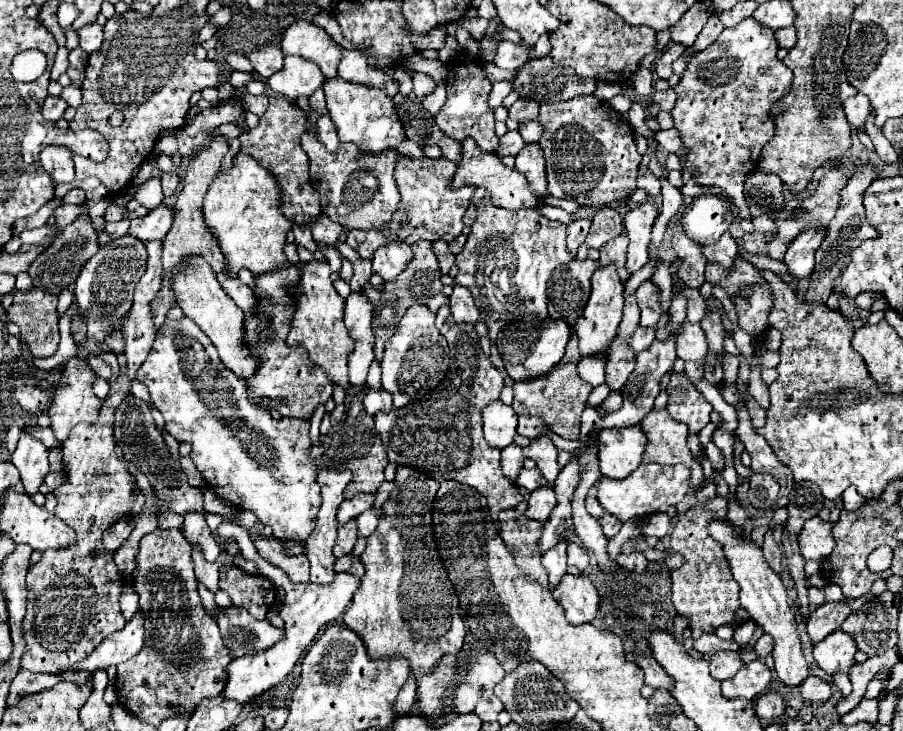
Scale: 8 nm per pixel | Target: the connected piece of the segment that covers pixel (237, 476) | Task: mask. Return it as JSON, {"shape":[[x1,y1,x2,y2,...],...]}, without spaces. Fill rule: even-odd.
{"shape":[[189,317,181,321,167,319,159,327,153,349,137,371,137,381,147,385,153,405,165,417,169,435,177,441,191,443,191,459,203,479,205,475,209,477,209,487,215,493,231,501,237,509,253,511,261,523,273,527,275,539,307,539,311,535,321,507,321,491,317,485,317,467,309,455,309,421,293,417,275,421,269,411,253,407,245,395,245,383,221,363,209,337]]}

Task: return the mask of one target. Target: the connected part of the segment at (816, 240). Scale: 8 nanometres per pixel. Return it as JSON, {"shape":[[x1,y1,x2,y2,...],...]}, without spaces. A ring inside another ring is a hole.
{"shape":[[813,225,803,229,797,239,793,239,787,247,785,253,785,263,789,267,789,275,803,279,809,277,813,267,815,267,815,251,821,245,821,241,827,235,827,227,825,225]]}

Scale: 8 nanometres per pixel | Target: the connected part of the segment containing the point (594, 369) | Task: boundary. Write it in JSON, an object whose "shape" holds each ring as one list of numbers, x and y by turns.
{"shape":[[583,359,577,363,577,373,583,381,597,387,605,383,605,363,607,359]]}

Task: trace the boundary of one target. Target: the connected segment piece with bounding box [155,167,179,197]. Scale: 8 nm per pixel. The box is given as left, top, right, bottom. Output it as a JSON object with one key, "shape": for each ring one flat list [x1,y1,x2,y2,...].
{"shape":[[155,167,155,175,161,175,161,183,163,183,163,195,165,197,171,197,175,191,177,191,177,185,179,185,179,177,177,175,171,175,171,173,163,173]]}

